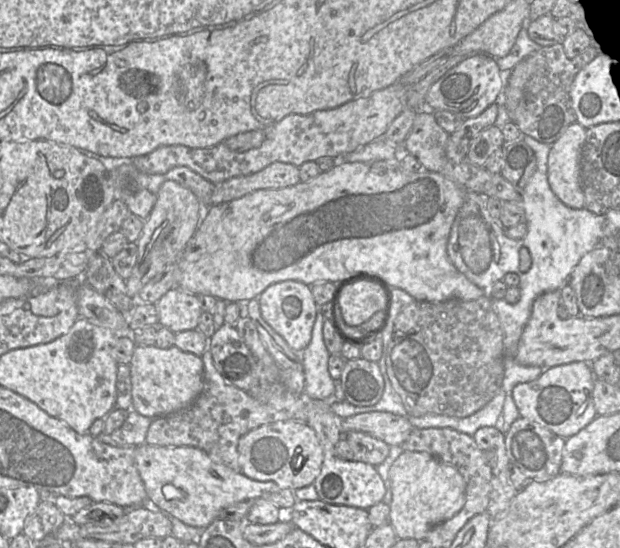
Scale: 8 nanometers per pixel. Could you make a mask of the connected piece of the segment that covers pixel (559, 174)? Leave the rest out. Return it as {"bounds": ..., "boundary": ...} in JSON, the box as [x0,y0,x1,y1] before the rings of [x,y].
{"bounds":[547,122,586,209],"boundary":[[[577,122],[570,124],[551,145],[547,160],[547,178],[551,190],[564,205],[572,209],[583,209],[585,206],[580,179],[580,155],[585,139],[586,128]]]}

